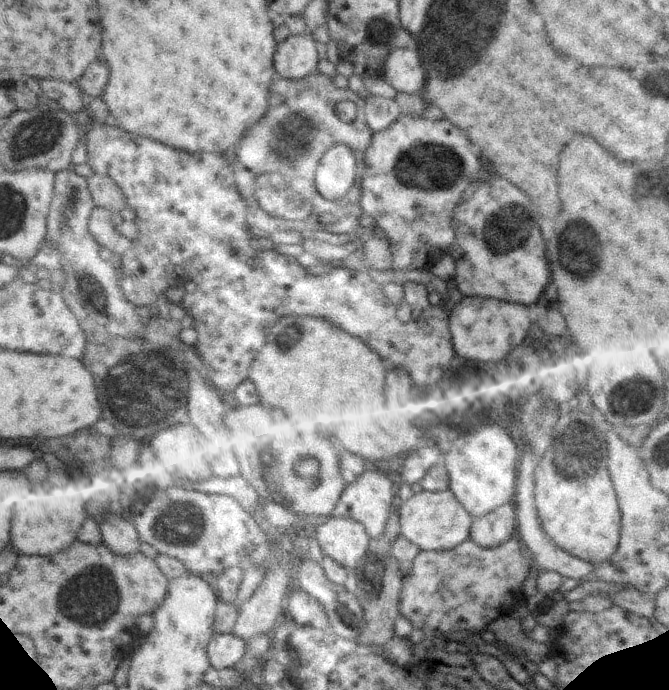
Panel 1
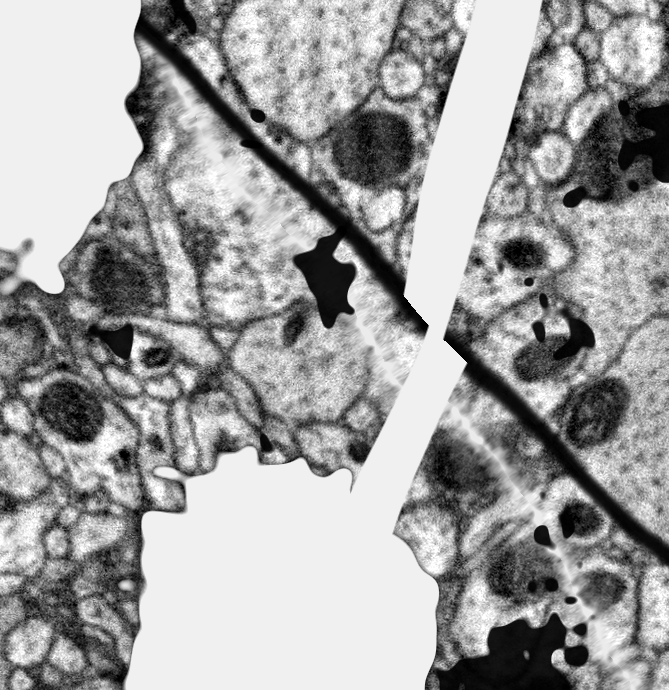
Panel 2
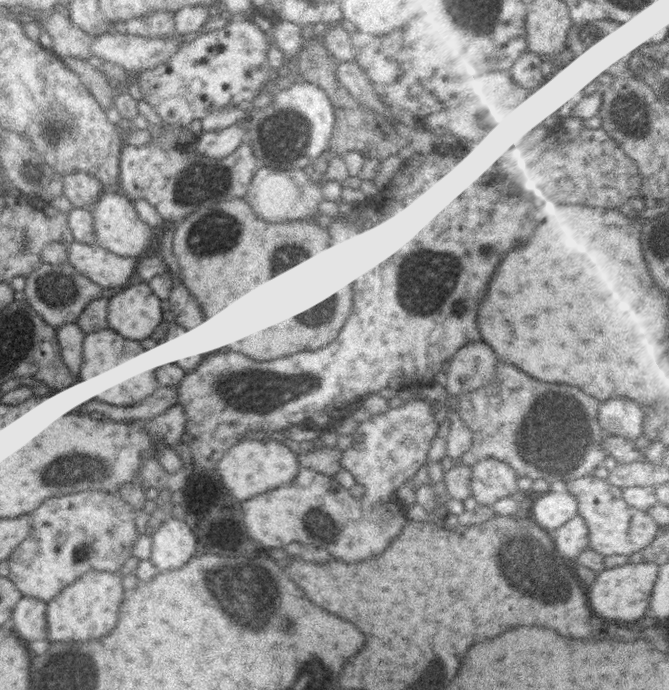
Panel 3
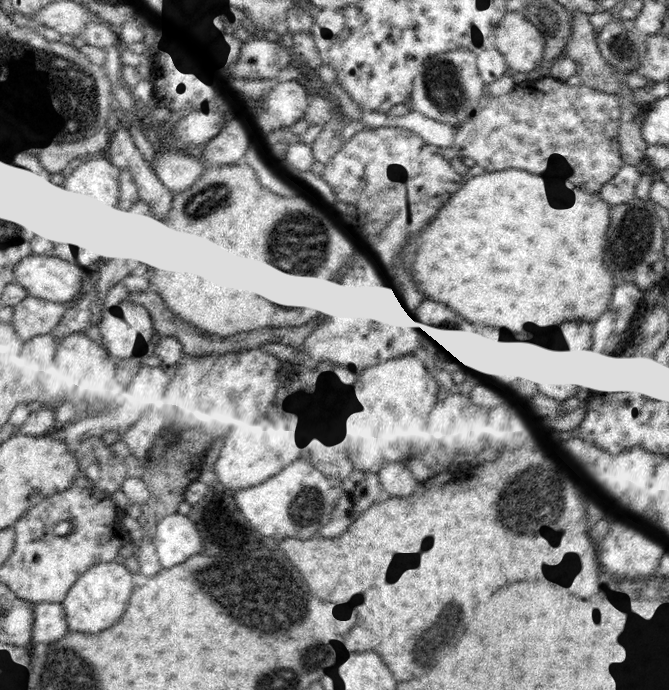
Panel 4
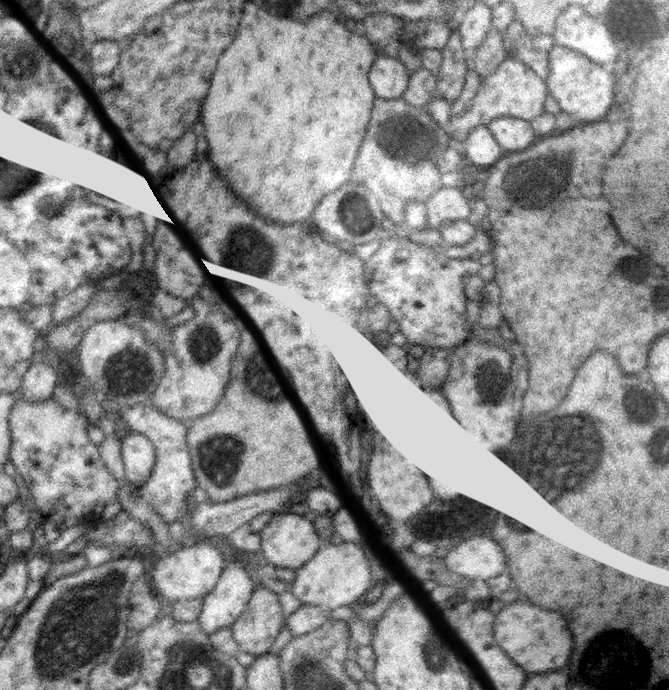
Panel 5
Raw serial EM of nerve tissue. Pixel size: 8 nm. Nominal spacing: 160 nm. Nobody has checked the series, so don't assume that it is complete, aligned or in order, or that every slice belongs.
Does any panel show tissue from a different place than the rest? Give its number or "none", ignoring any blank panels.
none

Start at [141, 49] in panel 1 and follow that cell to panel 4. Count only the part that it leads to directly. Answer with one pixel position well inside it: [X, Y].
[524, 248]

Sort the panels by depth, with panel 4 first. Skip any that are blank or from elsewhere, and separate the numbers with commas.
4, 5, 3, 2, 1

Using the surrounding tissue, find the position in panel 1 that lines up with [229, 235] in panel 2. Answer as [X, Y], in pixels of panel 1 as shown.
[188, 310]

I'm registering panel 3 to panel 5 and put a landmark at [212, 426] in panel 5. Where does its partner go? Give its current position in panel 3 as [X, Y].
[234, 209]

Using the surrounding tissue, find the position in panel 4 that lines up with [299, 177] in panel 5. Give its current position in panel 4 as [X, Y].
[472, 279]

